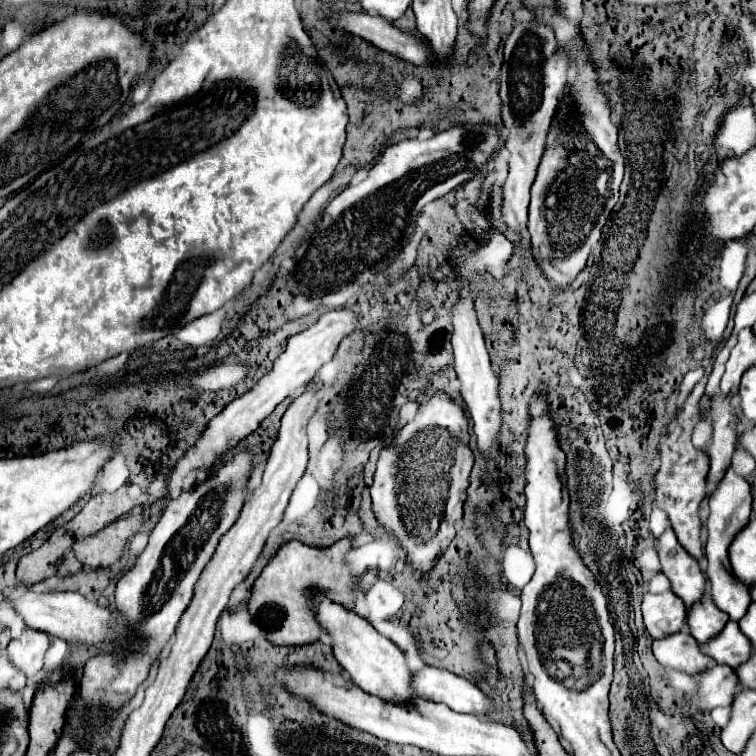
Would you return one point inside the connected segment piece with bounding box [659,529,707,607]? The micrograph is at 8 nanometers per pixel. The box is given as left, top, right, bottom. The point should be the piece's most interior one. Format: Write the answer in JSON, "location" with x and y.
{"location":[689,583]}

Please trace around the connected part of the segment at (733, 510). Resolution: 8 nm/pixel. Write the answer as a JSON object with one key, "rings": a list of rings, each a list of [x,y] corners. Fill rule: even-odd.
{"rings":[[[729,467],[725,477],[721,479],[719,487],[709,497],[709,509],[711,509],[709,519],[707,519],[709,539],[705,545],[705,555],[709,559],[707,577],[711,581],[713,601],[721,611],[729,613],[729,617],[733,621],[739,621],[747,613],[747,609],[751,605],[751,597],[749,597],[749,587],[743,585],[741,581],[737,581],[737,577],[733,577],[733,571],[729,565],[729,545],[733,543],[733,537],[749,523],[749,517],[751,517],[751,487],[749,487],[749,483]]]}

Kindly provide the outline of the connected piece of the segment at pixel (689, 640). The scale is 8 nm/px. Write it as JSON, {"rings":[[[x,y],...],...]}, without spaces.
{"rings":[[[679,631],[665,639],[655,639],[653,653],[661,665],[689,675],[697,675],[701,669],[713,665],[713,659],[701,653],[699,643],[689,631]]]}

